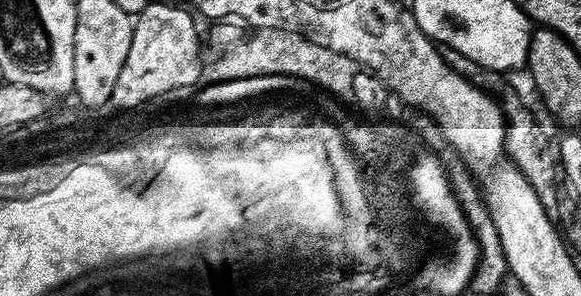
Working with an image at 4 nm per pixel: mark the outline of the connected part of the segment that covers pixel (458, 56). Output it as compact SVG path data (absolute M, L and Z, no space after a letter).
M439 43L437 47L442 61L458 74L470 79L474 85L480 87L488 95L496 98L507 122L506 151L509 159L533 186L533 190L538 196L539 205L547 214L555 215L558 208L558 192L556 190L556 180L558 181L557 155L552 151L551 143L550 146L548 144L550 142L549 137L540 132L540 127L534 116L528 107L521 102L516 90L508 83L506 74L497 70L484 69L450 45Z

